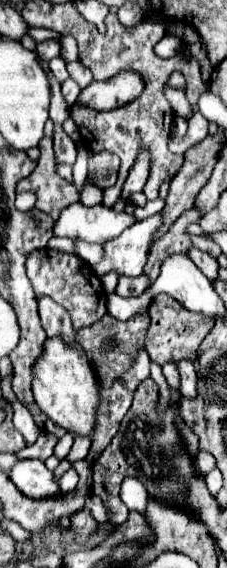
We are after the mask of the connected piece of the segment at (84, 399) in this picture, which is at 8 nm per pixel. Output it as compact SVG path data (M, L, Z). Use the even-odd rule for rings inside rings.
M61 336L45 338L41 356L35 360L31 370L33 370L31 390L33 390L35 402L41 408L41 412L47 414L51 420L55 420L59 426L67 428L69 432L91 434L91 426L95 424L95 406L97 406L97 400L99 400L99 386L97 386L97 378L95 378L93 366L89 362L89 358L83 354L83 350L79 348L79 344L71 344L69 346L67 342L63 342Z

